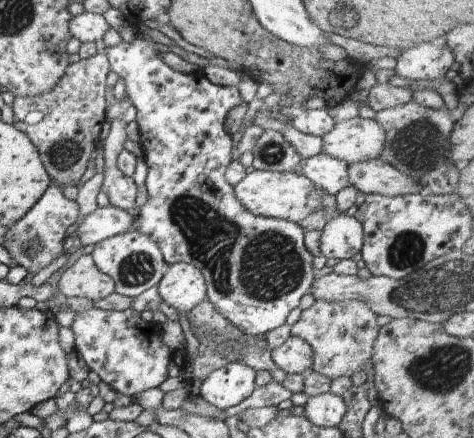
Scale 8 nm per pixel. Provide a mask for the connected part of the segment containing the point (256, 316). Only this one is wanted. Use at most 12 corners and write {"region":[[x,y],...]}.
{"region":[[143,38],[103,52],[149,167],[135,230],[245,334],[317,271],[304,230],[224,178],[238,88]]}

